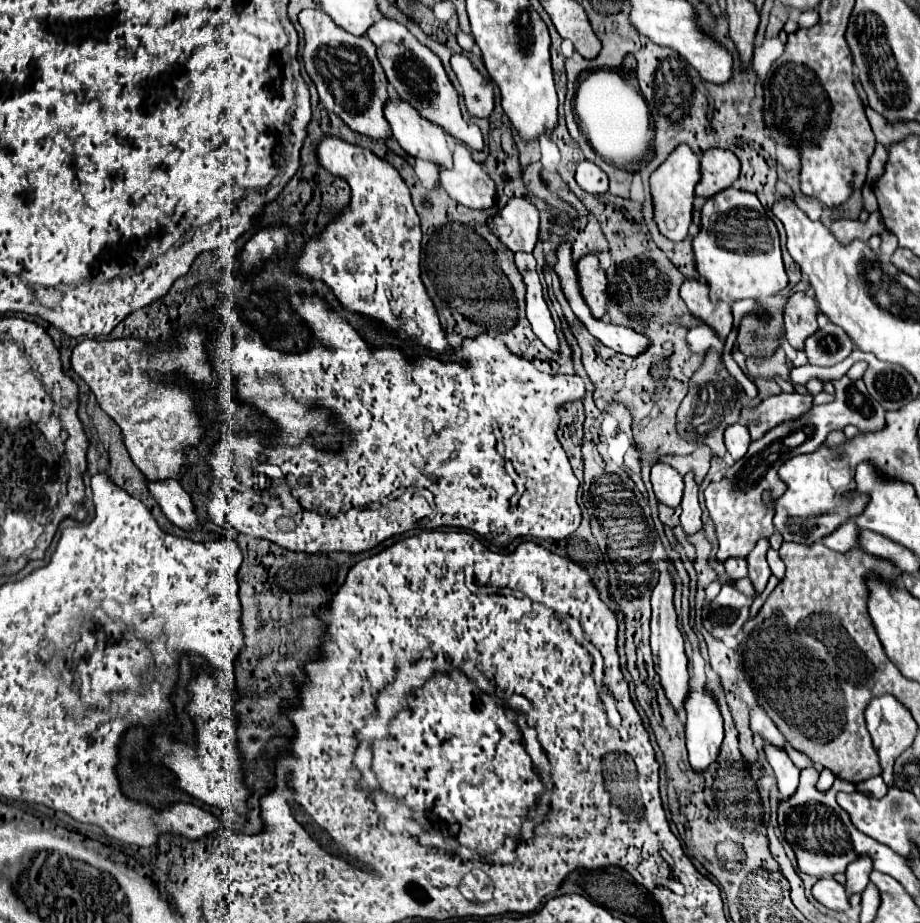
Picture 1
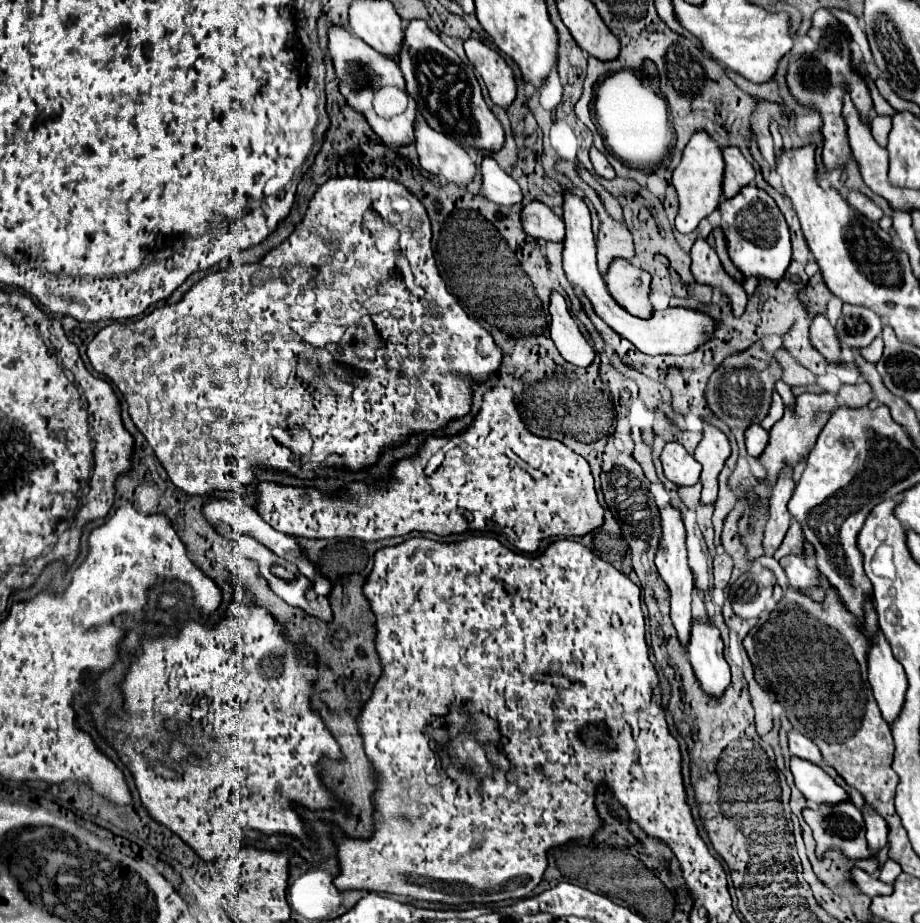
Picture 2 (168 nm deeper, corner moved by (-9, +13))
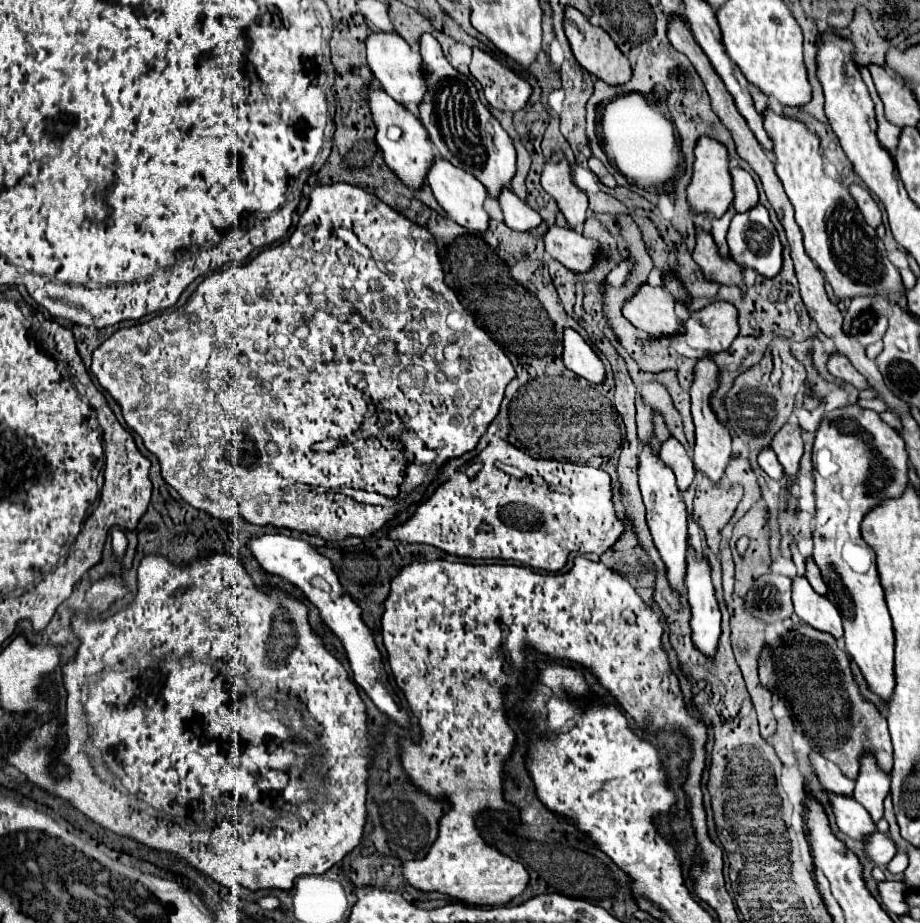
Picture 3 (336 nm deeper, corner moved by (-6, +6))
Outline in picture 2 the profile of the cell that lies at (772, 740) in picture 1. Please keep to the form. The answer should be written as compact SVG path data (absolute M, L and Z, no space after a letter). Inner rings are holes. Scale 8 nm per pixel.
M789 730L787 732L787 740L789 740L789 750L791 750L793 756L799 756L799 758L809 760L813 764L821 764L823 762L819 748L809 738L799 734L797 730Z

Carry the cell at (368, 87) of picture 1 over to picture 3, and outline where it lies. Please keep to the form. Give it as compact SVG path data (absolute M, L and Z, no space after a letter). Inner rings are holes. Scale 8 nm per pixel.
M366 89L368 95L368 103L374 115L374 123L376 123L376 143L382 149L384 161L386 165L396 173L396 177L410 189L410 191L418 191L424 183L426 183L426 175L432 167L432 159L436 157L434 147L426 135L426 129L422 127L420 119L416 115L412 115L406 107L402 107L400 103L392 101L392 97L388 97L384 93L384 89Z

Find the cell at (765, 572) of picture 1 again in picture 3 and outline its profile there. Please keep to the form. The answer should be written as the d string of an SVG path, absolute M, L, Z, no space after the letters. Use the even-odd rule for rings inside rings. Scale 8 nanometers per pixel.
M790 419L774 437L772 449L778 455L778 461L784 467L784 473L788 479L796 479L798 467L800 467L800 457L804 453L804 443L800 437L802 429L796 419Z

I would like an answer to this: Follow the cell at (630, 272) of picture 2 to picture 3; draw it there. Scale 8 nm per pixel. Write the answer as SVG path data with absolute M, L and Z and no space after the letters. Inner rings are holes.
M642 285L638 293L624 305L624 317L650 337L684 333L684 321L676 315L676 299L662 287Z

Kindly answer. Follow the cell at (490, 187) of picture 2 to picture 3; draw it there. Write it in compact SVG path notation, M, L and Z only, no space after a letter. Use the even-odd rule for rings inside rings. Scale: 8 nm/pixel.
M508 189L500 195L500 209L504 213L504 223L514 231L532 231L542 223L542 217Z

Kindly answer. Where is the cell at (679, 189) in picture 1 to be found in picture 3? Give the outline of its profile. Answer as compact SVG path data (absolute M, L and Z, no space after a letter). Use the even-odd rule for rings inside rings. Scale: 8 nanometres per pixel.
M700 137L694 153L696 161L694 161L694 175L688 185L688 203L694 209L694 213L714 213L714 217L722 217L734 199L732 177L728 169L728 151L716 139Z

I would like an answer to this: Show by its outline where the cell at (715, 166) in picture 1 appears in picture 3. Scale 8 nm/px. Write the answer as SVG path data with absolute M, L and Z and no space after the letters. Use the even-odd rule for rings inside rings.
M736 167L732 169L732 181L734 181L734 207L738 213L750 211L758 205L758 189L750 173Z

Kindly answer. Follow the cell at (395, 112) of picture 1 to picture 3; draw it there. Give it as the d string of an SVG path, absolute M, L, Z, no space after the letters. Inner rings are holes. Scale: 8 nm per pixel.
M436 157L430 173L428 173L428 185L436 197L436 201L440 203L440 207L446 211L446 215L466 227L468 231L472 233L486 233L488 231L488 221L490 221L490 215L486 213L484 209L484 199L486 199L486 187L476 179L472 177L470 173L466 173L464 169L460 167L454 167L452 163L448 163L446 159L442 157Z

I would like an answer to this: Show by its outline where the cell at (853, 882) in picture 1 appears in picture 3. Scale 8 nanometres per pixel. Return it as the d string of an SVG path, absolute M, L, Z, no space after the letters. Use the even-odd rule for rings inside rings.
M864 749L860 757L860 773L856 779L854 799L872 815L874 823L882 817L882 801L890 793L890 775L880 769L870 749Z

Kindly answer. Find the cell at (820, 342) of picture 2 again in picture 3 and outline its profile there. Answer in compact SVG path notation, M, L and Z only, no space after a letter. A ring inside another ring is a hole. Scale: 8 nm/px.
M832 355L832 357L828 359L828 371L830 371L834 377L842 379L844 383L850 383L850 385L854 385L854 387L858 387L858 389L870 389L868 381L852 367L852 363L850 363L846 357Z

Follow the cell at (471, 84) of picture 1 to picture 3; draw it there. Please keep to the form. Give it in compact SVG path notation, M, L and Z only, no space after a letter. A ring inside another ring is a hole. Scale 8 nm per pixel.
M474 47L470 73L482 85L486 101L500 111L520 111L526 107L532 87L528 81L518 77L512 69L498 63L488 53Z

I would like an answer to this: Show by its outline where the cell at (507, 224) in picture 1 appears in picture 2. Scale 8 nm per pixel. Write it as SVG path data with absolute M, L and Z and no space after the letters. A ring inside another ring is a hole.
M533 200L523 206L521 224L523 232L527 232L527 236L531 238L541 238L551 242L561 242L565 238L563 220L559 220L559 216L555 216L553 210L541 200Z

